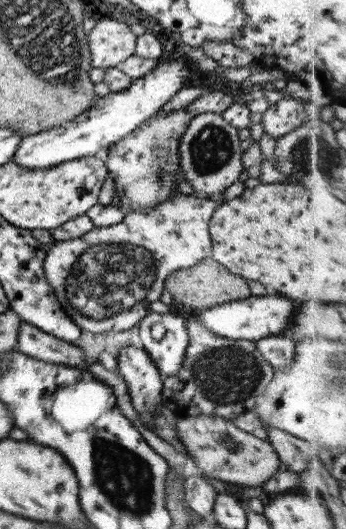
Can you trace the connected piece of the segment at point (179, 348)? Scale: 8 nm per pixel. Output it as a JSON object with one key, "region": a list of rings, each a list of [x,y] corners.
{"region":[[[152,311],[137,324],[143,350],[162,379],[173,377],[183,363],[188,344],[185,324],[180,316]]]}

